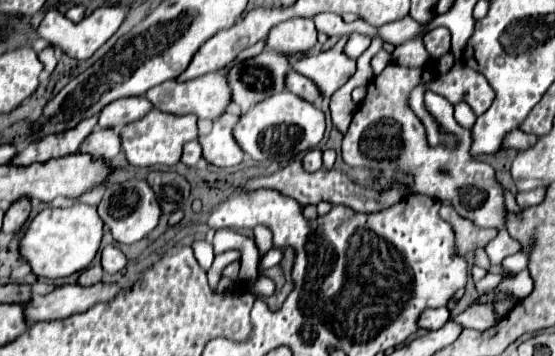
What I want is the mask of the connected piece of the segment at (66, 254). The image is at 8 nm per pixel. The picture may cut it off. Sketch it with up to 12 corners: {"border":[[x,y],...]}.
{"border":[[78,201],[32,219],[18,251],[34,275],[68,277],[102,241],[96,207]]}

